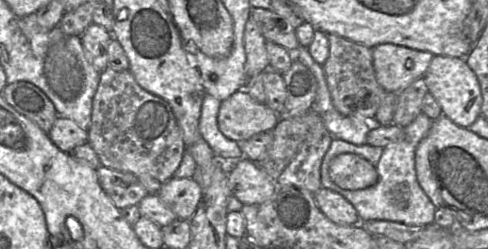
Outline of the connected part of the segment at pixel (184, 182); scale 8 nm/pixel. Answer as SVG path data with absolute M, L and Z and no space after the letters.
M171 178L157 195L177 219L190 220L202 198L202 188L194 178Z

